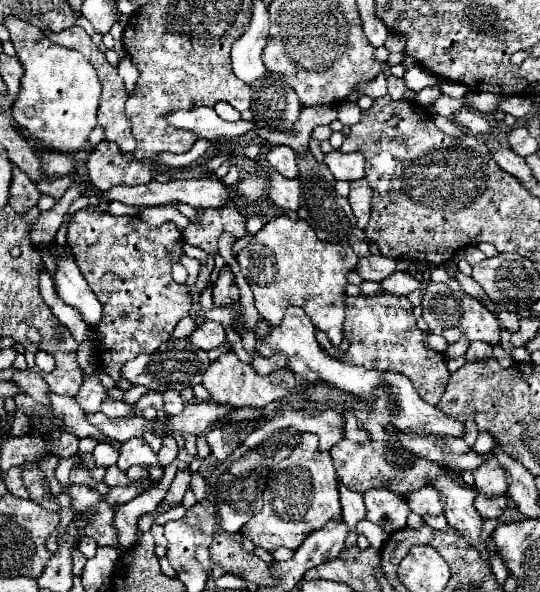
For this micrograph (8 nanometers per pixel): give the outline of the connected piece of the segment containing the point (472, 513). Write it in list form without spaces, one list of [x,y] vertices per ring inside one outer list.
[[[444,468],[444,472],[440,472],[440,478],[438,478],[436,484],[432,484],[432,486],[434,486],[436,490],[440,490],[440,494],[442,494],[442,500],[444,500],[444,504],[446,504],[444,516],[448,518],[448,524],[450,524],[452,528],[456,528],[456,530],[460,532],[460,536],[462,536],[472,548],[478,550],[480,558],[484,558],[484,560],[488,562],[488,560],[490,560],[490,552],[488,552],[486,544],[482,542],[482,524],[484,524],[484,518],[482,518],[482,516],[476,512],[476,508],[474,508],[476,490],[470,488],[470,486],[466,486],[466,484],[462,482],[460,474],[456,474],[456,478],[448,476],[448,474],[446,474],[446,468]]]

